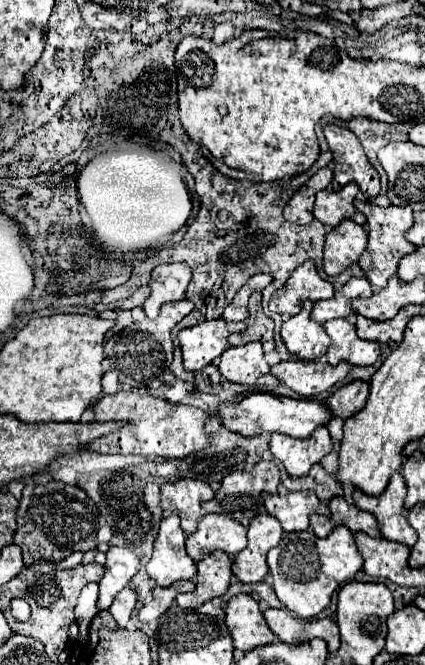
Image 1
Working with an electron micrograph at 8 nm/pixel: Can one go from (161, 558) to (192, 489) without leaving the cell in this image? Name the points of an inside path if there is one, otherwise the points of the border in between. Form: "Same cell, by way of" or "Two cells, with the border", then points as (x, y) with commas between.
Two cells, with the border (164, 515), (178, 515), (181, 518), (182, 530), (185, 532), (185, 535), (187, 535)

